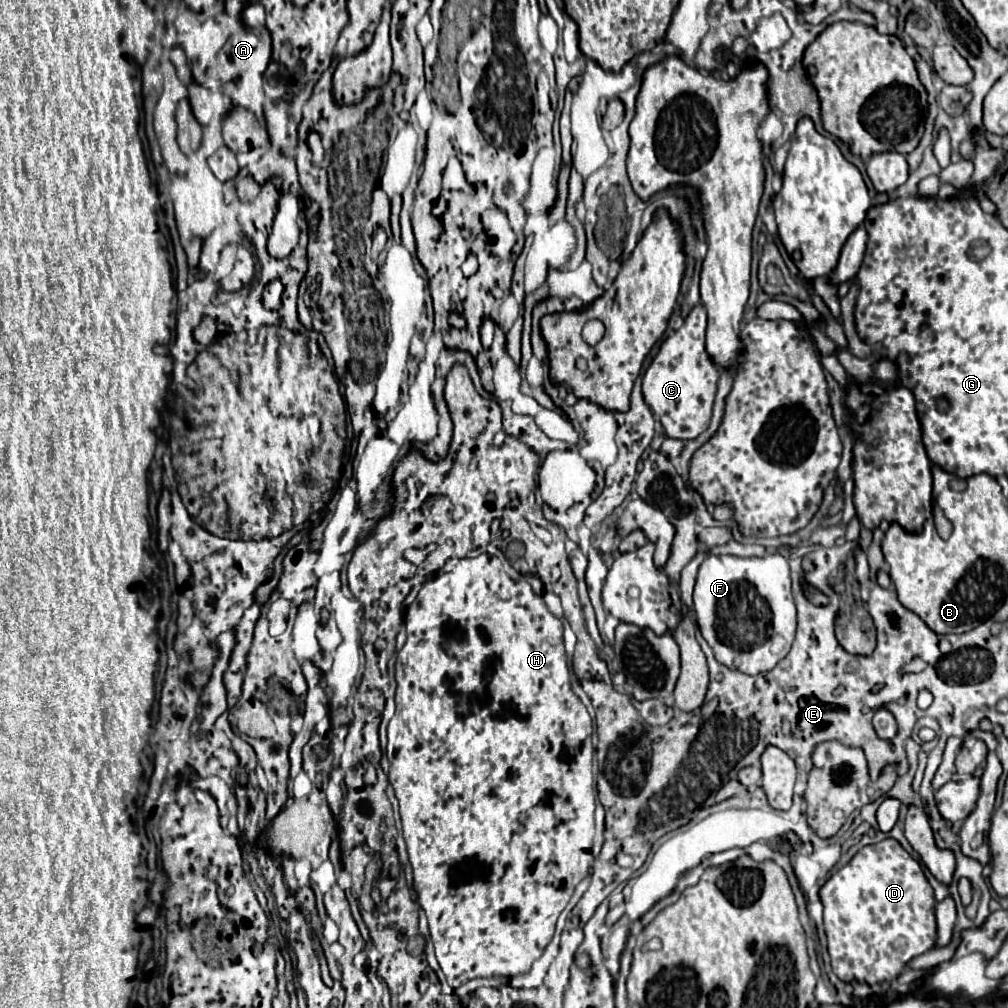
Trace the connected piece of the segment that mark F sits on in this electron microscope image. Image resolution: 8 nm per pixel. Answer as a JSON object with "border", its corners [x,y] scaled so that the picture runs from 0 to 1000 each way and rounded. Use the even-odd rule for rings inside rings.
{"border":[[[771,549],[743,555],[729,551],[703,551],[693,563],[688,596],[699,636],[707,644],[709,654],[723,664],[751,670],[767,664],[783,648],[791,624],[791,606],[779,553]]]}

